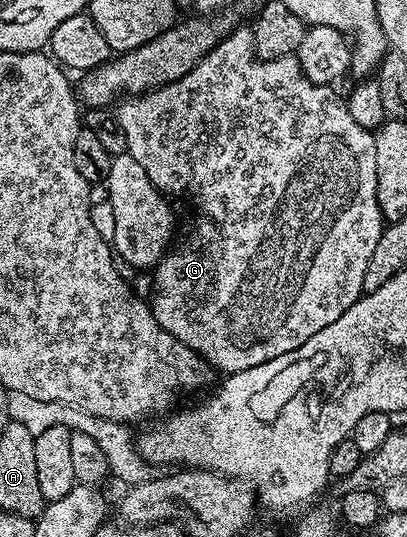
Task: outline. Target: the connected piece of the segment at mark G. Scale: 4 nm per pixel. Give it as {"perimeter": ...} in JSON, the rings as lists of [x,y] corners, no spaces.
{"perimeter":[[[238,25],[223,35],[191,71],[184,73],[184,77],[123,98],[117,104],[116,118],[120,121],[120,129],[124,129],[127,152],[140,161],[144,173],[148,173],[148,181],[152,181],[152,185],[156,185],[156,189],[167,197],[182,195],[187,191],[198,202],[194,228],[182,240],[179,238],[162,256],[158,266],[153,268],[154,296],[149,296],[148,302],[159,325],[172,333],[172,337],[184,341],[188,349],[204,357],[215,372],[233,373],[252,369],[256,365],[264,365],[264,361],[272,361],[300,349],[308,337],[320,333],[324,325],[332,325],[336,317],[352,309],[355,301],[364,294],[364,273],[367,272],[368,261],[384,226],[380,201],[376,197],[374,131],[364,129],[364,125],[356,125],[352,113],[348,113],[343,96],[338,96],[334,90],[333,86],[313,84],[301,71],[294,55],[259,59],[254,52],[253,30],[249,26]]]}

